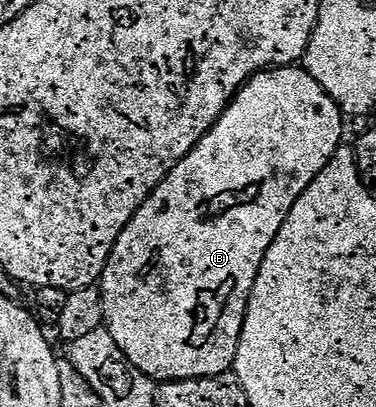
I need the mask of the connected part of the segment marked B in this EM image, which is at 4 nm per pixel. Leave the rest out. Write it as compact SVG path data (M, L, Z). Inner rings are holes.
M293 65L290 67L274 67L266 71L260 71L252 76L243 87L236 93L235 99L228 104L228 108L220 114L220 120L207 131L202 137L202 141L198 141L198 145L193 151L184 158L179 165L168 174L160 184L152 190L152 195L143 203L134 213L134 217L126 225L126 229L122 229L122 233L118 237L118 241L114 245L114 249L108 254L108 261L104 264L104 274L100 276L98 284L101 296L104 298L106 330L112 334L114 341L122 349L122 353L126 353L126 357L133 365L141 371L142 374L148 375L153 381L171 381L174 379L201 379L202 377L210 377L211 375L222 375L233 370L236 354L238 353L238 345L240 337L244 333L244 318L248 312L248 302L252 296L254 289L254 281L260 272L260 266L264 260L264 255L270 249L270 245L274 241L276 234L280 232L280 227L284 223L284 216L287 215L289 209L294 205L294 201L298 201L298 197L302 197L302 193L312 184L314 177L318 177L318 173L322 173L322 169L334 157L334 153L342 146L340 139L344 135L345 116L342 114L340 106L334 102L331 97L322 89L322 85L318 85L318 81L314 81L314 77L310 77L310 73L304 70L303 66Z

